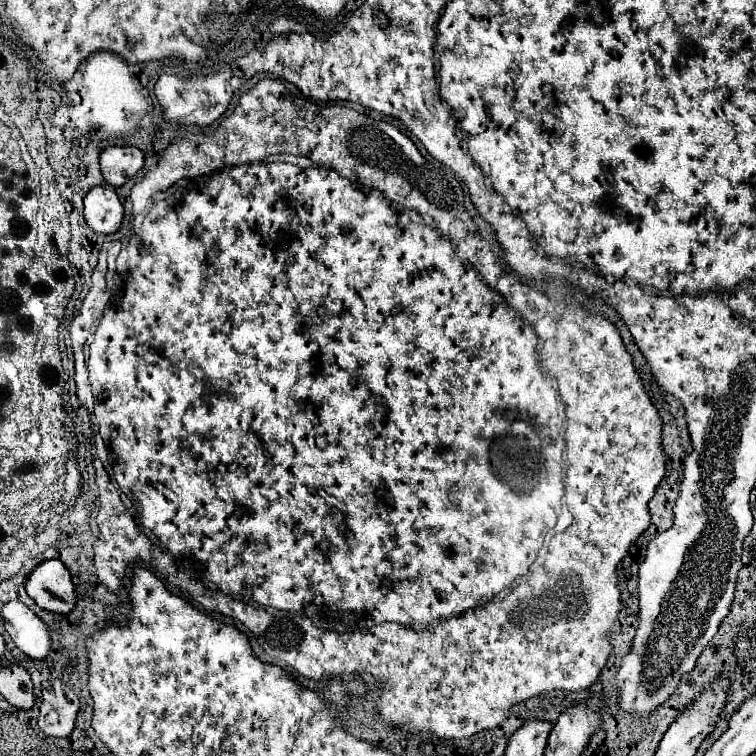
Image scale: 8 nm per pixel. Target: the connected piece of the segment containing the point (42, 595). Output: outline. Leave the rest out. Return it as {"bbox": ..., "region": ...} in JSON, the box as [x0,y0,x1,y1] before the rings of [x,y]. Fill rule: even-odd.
{"bbox":[25,560,75,614],"region":[[[45,560],[25,580],[29,598],[43,610],[69,614],[75,608],[75,590],[71,576],[61,560]]]}

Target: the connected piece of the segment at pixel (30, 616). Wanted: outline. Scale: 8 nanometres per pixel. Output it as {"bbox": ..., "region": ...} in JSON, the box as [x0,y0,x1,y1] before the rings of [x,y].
{"bbox":[1,600,51,660],"region":[[[13,600],[3,606],[1,618],[7,634],[13,638],[15,646],[23,654],[35,660],[41,660],[47,656],[51,638],[49,638],[47,626],[33,610],[29,610],[23,602]]]}

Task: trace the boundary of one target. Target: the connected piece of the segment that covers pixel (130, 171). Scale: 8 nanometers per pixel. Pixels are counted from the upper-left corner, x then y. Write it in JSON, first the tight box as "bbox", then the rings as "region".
{"bbox":[99,146,143,188],"region":[[[109,146],[101,152],[99,164],[105,182],[117,188],[143,168],[143,154],[133,146]]]}

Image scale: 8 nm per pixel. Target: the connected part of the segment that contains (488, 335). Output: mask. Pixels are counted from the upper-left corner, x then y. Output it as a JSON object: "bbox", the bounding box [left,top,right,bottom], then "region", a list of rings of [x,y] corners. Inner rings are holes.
{"bbox":[81,78,665,738],"region":[[[264,78],[264,79],[261,79],[261,80],[260,80],[260,81],[259,81],[259,82],[258,82],[258,83],[257,83],[257,84],[256,84],[256,85],[255,85],[255,86],[254,86],[254,87],[252,87],[252,88],[251,88],[251,89],[250,89],[250,90],[249,90],[249,91],[247,91],[247,92],[245,92],[245,94],[241,94],[241,98],[239,98],[239,106],[237,106],[237,108],[235,108],[235,110],[233,110],[233,114],[231,114],[231,116],[229,116],[229,118],[225,118],[225,120],[223,120],[223,122],[221,122],[221,124],[219,124],[219,128],[217,128],[217,130],[215,130],[215,132],[213,132],[213,134],[203,134],[203,132],[197,132],[197,134],[191,134],[191,136],[187,136],[187,138],[183,138],[183,140],[177,140],[177,142],[173,142],[173,144],[171,144],[171,146],[169,146],[169,148],[167,148],[167,150],[165,150],[165,154],[163,154],[163,156],[161,156],[161,160],[159,160],[159,162],[157,162],[157,166],[155,166],[155,168],[153,168],[153,170],[151,170],[151,172],[147,172],[147,174],[145,174],[145,176],[143,176],[143,180],[141,180],[141,182],[137,182],[137,184],[135,184],[135,186],[133,186],[133,188],[131,188],[131,193],[130,193],[130,201],[131,201],[131,202],[132,202],[132,206],[133,206],[133,214],[143,214],[143,212],[145,212],[145,210],[147,210],[147,208],[149,208],[149,204],[151,204],[151,198],[153,198],[153,194],[155,194],[155,192],[163,192],[163,190],[167,190],[167,188],[169,188],[169,186],[171,186],[171,188],[169,188],[169,190],[167,190],[167,192],[169,192],[169,194],[165,194],[165,196],[163,196],[163,198],[157,198],[157,200],[155,200],[155,202],[153,202],[153,206],[151,206],[151,210],[149,210],[149,212],[147,212],[147,214],[145,214],[145,218],[143,218],[143,224],[141,224],[141,228],[139,228],[139,232],[135,232],[135,234],[133,234],[133,236],[131,236],[131,238],[129,238],[129,242],[127,242],[127,246],[125,246],[125,248],[123,248],[123,250],[121,250],[121,242],[120,242],[120,241],[112,241],[112,242],[106,242],[106,243],[104,243],[104,244],[103,244],[103,246],[102,246],[102,247],[101,247],[101,249],[100,249],[100,252],[99,252],[99,263],[98,263],[98,264],[97,264],[97,266],[95,266],[95,270],[93,270],[93,274],[91,274],[91,286],[89,286],[89,292],[87,292],[87,296],[85,296],[85,298],[83,298],[83,302],[81,302],[81,306],[107,306],[107,308],[105,308],[105,312],[103,312],[103,318],[101,318],[101,322],[99,322],[99,326],[97,326],[97,328],[95,328],[95,330],[93,330],[93,332],[91,332],[91,334],[89,334],[89,336],[87,336],[87,342],[85,342],[85,346],[83,346],[83,354],[85,354],[85,364],[87,364],[87,366],[88,366],[88,360],[89,360],[89,367],[88,367],[88,371],[89,371],[89,382],[91,382],[91,390],[93,390],[93,396],[95,396],[95,414],[94,414],[94,408],[93,408],[93,412],[92,412],[92,413],[91,413],[91,414],[92,414],[92,415],[94,415],[94,416],[95,416],[95,417],[94,417],[94,418],[93,418],[93,419],[96,419],[96,420],[97,420],[97,426],[99,426],[99,434],[101,434],[101,438],[103,438],[103,440],[105,440],[105,442],[107,442],[107,448],[109,448],[109,452],[111,452],[111,454],[113,454],[113,472],[115,472],[115,480],[117,480],[117,484],[114,484],[114,483],[116,483],[116,481],[115,481],[115,480],[113,480],[113,479],[112,479],[112,477],[111,477],[111,478],[109,478],[109,474],[107,474],[107,470],[105,470],[105,468],[103,468],[103,464],[101,464],[101,460],[99,460],[99,458],[97,458],[97,456],[95,456],[95,460],[93,460],[93,466],[95,466],[95,482],[97,482],[97,484],[103,484],[103,486],[105,486],[105,482],[111,482],[111,480],[112,480],[112,481],[113,481],[113,485],[118,485],[118,484],[119,484],[119,494],[120,494],[120,493],[121,493],[121,495],[120,495],[120,496],[119,496],[119,494],[111,494],[111,490],[107,490],[107,486],[105,486],[105,490],[99,490],[99,512],[97,512],[97,524],[99,524],[99,540],[97,540],[97,542],[95,542],[95,546],[93,546],[93,550],[95,550],[95,568],[97,568],[97,576],[99,576],[99,580],[101,580],[101,582],[103,582],[103,584],[105,584],[105,586],[107,586],[107,588],[109,588],[109,590],[113,590],[113,592],[117,592],[117,590],[119,590],[119,586],[121,586],[121,578],[123,578],[123,572],[125,572],[125,564],[133,564],[133,562],[145,562],[145,564],[151,564],[151,568],[153,568],[153,570],[155,570],[155,572],[157,572],[157,574],[159,574],[159,576],[161,576],[161,578],[165,578],[165,580],[167,580],[167,582],[169,582],[169,584],[171,584],[171,586],[177,586],[177,588],[181,588],[181,590],[185,590],[185,592],[189,592],[189,594],[191,594],[191,598],[193,598],[193,600],[197,600],[197,602],[199,602],[199,604],[201,604],[201,606],[203,606],[203,608],[205,608],[205,610],[215,610],[215,612],[221,612],[221,614],[223,614],[223,616],[229,616],[229,618],[233,618],[233,620],[239,620],[239,622],[243,622],[243,624],[245,624],[245,626],[247,626],[247,628],[249,628],[249,630],[251,630],[251,632],[253,632],[253,634],[255,634],[255,636],[257,636],[257,642],[259,642],[259,646],[261,646],[261,648],[263,648],[263,650],[265,650],[265,652],[267,652],[267,653],[266,653],[266,657],[267,657],[267,656],[269,656],[269,658],[270,658],[270,660],[269,660],[269,662],[270,662],[270,663],[272,663],[272,660],[279,660],[279,662],[285,662],[285,664],[289,664],[289,666],[291,666],[291,668],[295,668],[295,670],[297,670],[297,672],[299,672],[299,674],[303,674],[303,676],[305,676],[305,678],[313,678],[313,680],[321,680],[321,678],[339,678],[339,676],[343,676],[343,674],[355,674],[355,672],[369,672],[369,673],[362,673],[362,674],[359,674],[359,673],[357,673],[357,675],[358,675],[358,676],[359,676],[359,677],[362,677],[362,676],[361,676],[361,675],[363,675],[363,674],[373,674],[373,675],[371,675],[371,676],[377,676],[377,678],[379,678],[379,680],[381,680],[381,683],[380,683],[380,681],[379,681],[379,680],[378,680],[378,679],[377,679],[377,678],[376,678],[376,677],[374,677],[374,678],[375,678],[375,681],[376,681],[376,682],[377,682],[377,684],[378,684],[378,685],[380,685],[380,693],[379,693],[379,695],[372,695],[372,694],[374,694],[374,693],[371,693],[371,692],[370,692],[370,693],[367,693],[367,696],[361,696],[361,697],[360,697],[360,696],[352,696],[352,697],[351,697],[351,698],[349,698],[349,700],[348,700],[348,701],[347,701],[347,706],[346,706],[346,707],[345,707],[345,708],[342,708],[342,710],[339,710],[339,711],[338,711],[338,712],[339,712],[339,716],[341,716],[341,720],[343,720],[343,726],[344,726],[344,723],[345,723],[345,721],[349,721],[349,720],[350,720],[350,721],[351,721],[351,720],[355,720],[355,724],[357,724],[357,726],[361,726],[361,728],[363,728],[363,730],[369,730],[369,732],[371,732],[371,730],[375,730],[375,732],[381,732],[381,731],[383,731],[383,729],[384,729],[384,728],[385,728],[385,726],[386,726],[386,725],[390,725],[390,726],[392,726],[392,727],[399,727],[399,728],[404,728],[404,729],[405,729],[405,730],[407,730],[407,732],[411,732],[411,734],[422,734],[422,733],[424,733],[424,732],[428,732],[428,733],[429,733],[429,732],[431,732],[431,734],[435,734],[435,736],[437,736],[437,738],[467,738],[467,734],[477,734],[477,730],[489,730],[489,728],[495,728],[495,726],[499,726],[499,724],[501,724],[501,722],[503,722],[503,720],[505,720],[505,718],[507,718],[507,714],[509,714],[509,710],[511,710],[511,708],[513,708],[513,706],[515,706],[515,704],[519,704],[519,702],[525,702],[525,700],[529,700],[529,698],[533,698],[533,696],[539,696],[539,694],[543,694],[543,692],[549,692],[549,690],[567,690],[567,692],[575,692],[575,690],[585,690],[585,688],[589,688],[589,686],[591,686],[591,684],[593,684],[593,682],[595,682],[595,680],[597,680],[597,678],[599,678],[599,672],[601,672],[601,670],[603,670],[603,666],[605,666],[605,662],[607,662],[607,658],[609,658],[609,652],[611,652],[611,646],[609,646],[609,638],[607,638],[607,636],[609,636],[609,630],[611,630],[611,626],[613,626],[613,624],[615,624],[615,620],[617,620],[617,612],[619,612],[619,608],[621,608],[621,604],[619,604],[619,590],[617,590],[617,572],[615,572],[615,568],[617,568],[617,564],[619,564],[619,562],[621,562],[621,558],[623,558],[623,556],[625,556],[625,550],[627,550],[627,548],[629,548],[629,544],[631,544],[631,542],[633,542],[633,540],[635,540],[635,538],[637,538],[637,536],[639,536],[639,534],[641,534],[641,532],[645,532],[645,530],[647,530],[647,528],[649,528],[649,510],[647,510],[647,504],[649,504],[649,500],[651,500],[651,498],[653,498],[653,494],[655,494],[655,488],[657,488],[657,484],[659,484],[659,482],[661,482],[661,478],[663,478],[663,474],[665,474],[665,452],[663,452],[663,436],[661,436],[661,426],[663,426],[663,422],[661,422],[661,416],[659,416],[659,414],[657,414],[657,410],[655,410],[655,406],[653,406],[653,404],[651,404],[651,400],[649,400],[649,396],[647,396],[647,392],[645,392],[645,388],[643,388],[643,382],[641,382],[641,378],[639,378],[639,374],[637,374],[637,372],[635,372],[635,366],[633,366],[633,358],[631,358],[631,354],[629,354],[629,352],[627,352],[627,350],[625,350],[625,346],[623,346],[623,340],[621,340],[621,336],[619,336],[619,332],[617,332],[617,328],[615,328],[615,326],[613,326],[613,324],[611,324],[611,322],[607,322],[607,320],[603,320],[603,318],[601,318],[601,316],[591,316],[591,314],[589,314],[589,312],[585,312],[585,310],[581,310],[581,308],[579,308],[579,306],[575,306],[575,304],[573,304],[573,300],[571,300],[571,298],[559,298],[559,300],[555,300],[555,298],[549,298],[549,296],[547,296],[547,294],[543,294],[543,292],[539,292],[539,290],[537,290],[537,288],[533,288],[533,286],[529,286],[529,284],[527,284],[527,282],[523,282],[523,280],[519,280],[519,278],[517,278],[517,276],[513,276],[513,274],[509,274],[509,272],[505,272],[505,270],[503,270],[503,268],[501,268],[501,264],[499,264],[499,260],[497,260],[497,256],[495,256],[495,254],[493,254],[493,252],[491,252],[491,248],[489,248],[489,244],[487,244],[487,242],[485,242],[485,240],[483,240],[483,238],[481,238],[481,236],[479,236],[479,234],[477,234],[477,224],[475,224],[475,222],[473,222],[473,218],[471,218],[471,216],[469,216],[469,214],[467,214],[467,212],[465,212],[465,206],[463,206],[463,188],[461,188],[461,182],[459,182],[459,180],[457,180],[457,176],[455,176],[455,174],[453,174],[453,172],[451,172],[451,168],[447,168],[447,166],[443,166],[443,164],[439,164],[439,162],[429,162],[429,160],[427,160],[427,158],[425,158],[425,156],[421,156],[421,152],[419,152],[419,150],[417,150],[417,146],[415,146],[415,144],[413,144],[413,142],[411,142],[411,138],[407,138],[407,136],[405,136],[405,134],[403,134],[403,132],[401,132],[401,130],[397,130],[397,128],[395,128],[395,126],[393,126],[393,124],[390,124],[390,123],[389,123],[389,122],[381,122],[381,120],[375,120],[375,167],[373,167],[373,166],[371,166],[371,138],[367,138],[367,130],[371,130],[371,118],[369,118],[369,116],[365,116],[365,114],[357,114],[357,110],[351,110],[351,108],[347,108],[347,106],[323,106],[323,104],[319,104],[319,102],[315,102],[315,100],[309,100],[309,98],[303,98],[303,96],[295,96],[295,94],[289,94],[289,92],[287,92],[287,90],[285,90],[285,84],[283,84],[283,82],[281,82],[281,80],[273,80],[273,78]],[[351,174],[353,174],[353,176],[357,176],[357,182],[358,182],[358,183],[360,183],[360,184],[359,184],[359,186],[355,186],[355,182],[351,182],[351,180],[349,180],[349,178],[351,178]],[[415,210],[419,210],[419,214],[423,214],[423,218],[431,218],[431,222],[435,222],[435,230],[433,230],[433,228],[431,228],[431,226],[429,226],[429,224],[425,224],[425,220],[423,220],[423,218],[421,218],[421,216],[419,216],[419,214],[417,214],[417,212],[415,212]],[[453,222],[457,222],[457,236],[451,236],[451,224],[453,224]],[[113,249],[116,249],[116,250],[118,250],[118,251],[116,251],[116,252],[119,252],[119,256],[117,256],[117,270],[116,270],[116,269],[115,269],[115,268],[109,268],[109,267],[108,267],[108,262],[107,262],[107,261],[108,261],[108,254],[110,254],[110,253],[111,253],[111,254],[113,254],[113,253],[114,253],[114,252],[112,252],[112,251],[110,251],[110,250],[113,250]],[[107,279],[113,279],[113,288],[111,288],[111,289],[109,289],[109,288],[108,288],[108,287],[107,287],[107,286],[108,286],[108,281],[107,281]],[[174,558],[177,558],[177,560],[179,560],[179,564],[181,564],[181,566],[185,566],[185,568],[187,568],[187,570],[191,570],[191,572],[189,572],[189,574],[191,574],[191,576],[193,576],[193,578],[197,578],[197,579],[196,579],[196,580],[195,580],[195,579],[193,579],[193,578],[190,578],[190,577],[188,577],[188,578],[187,578],[187,576],[185,576],[185,573],[183,573],[183,572],[181,572],[181,571],[180,571],[180,570],[178,570],[178,568],[177,568],[177,565],[176,565],[176,563],[175,563],[175,560],[174,560]],[[312,620],[327,620],[327,626],[329,626],[329,628],[337,628],[337,630],[349,630],[349,628],[355,628],[355,630],[349,630],[349,632],[335,632],[335,630],[323,630],[323,628],[317,628],[317,626],[315,626],[315,624],[314,624],[314,623],[313,623],[313,621],[312,621]]]}

